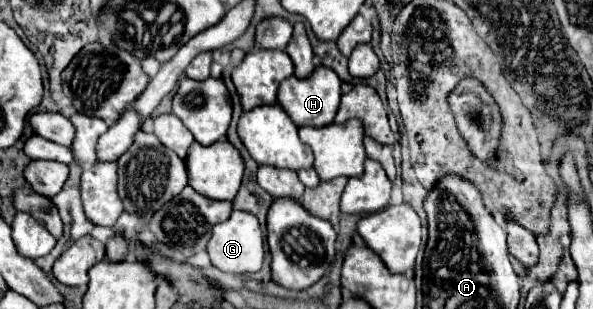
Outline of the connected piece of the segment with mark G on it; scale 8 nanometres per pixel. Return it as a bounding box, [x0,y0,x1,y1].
[207,211,265,273]

